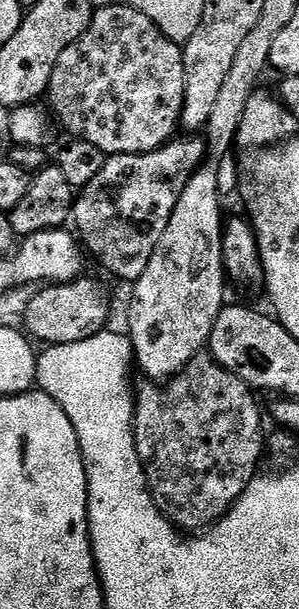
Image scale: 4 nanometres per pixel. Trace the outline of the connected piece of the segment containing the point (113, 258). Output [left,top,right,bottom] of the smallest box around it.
[71,138,207,281]

